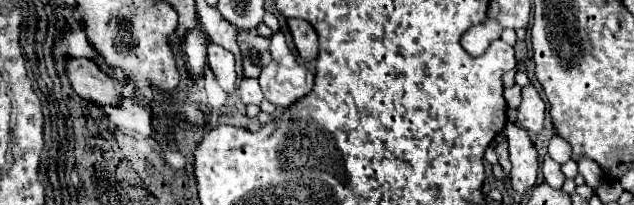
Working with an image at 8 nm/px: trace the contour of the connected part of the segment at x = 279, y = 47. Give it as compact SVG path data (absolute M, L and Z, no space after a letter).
M281 31L271 37L271 55L273 61L261 71L259 85L267 101L287 109L313 89L315 75L299 65Z

